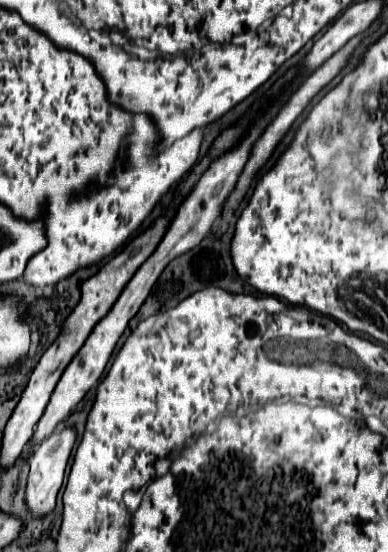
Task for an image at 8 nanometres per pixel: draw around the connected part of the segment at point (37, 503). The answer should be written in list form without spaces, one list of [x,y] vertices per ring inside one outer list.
[[[62,428],[62,430],[56,430],[50,438],[46,438],[40,444],[40,448],[32,454],[32,458],[30,458],[28,484],[26,484],[26,492],[24,492],[24,502],[26,502],[28,510],[30,510],[32,520],[40,520],[40,518],[48,516],[54,510],[56,496],[58,496],[60,486],[62,486],[64,470],[66,470],[66,464],[68,464],[68,458],[70,458],[74,440],[76,440],[74,428]]]

